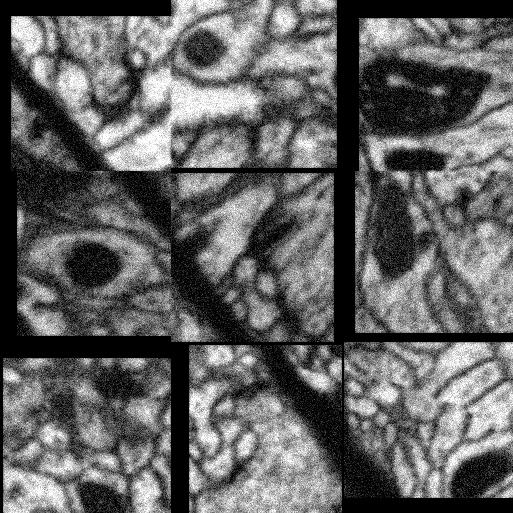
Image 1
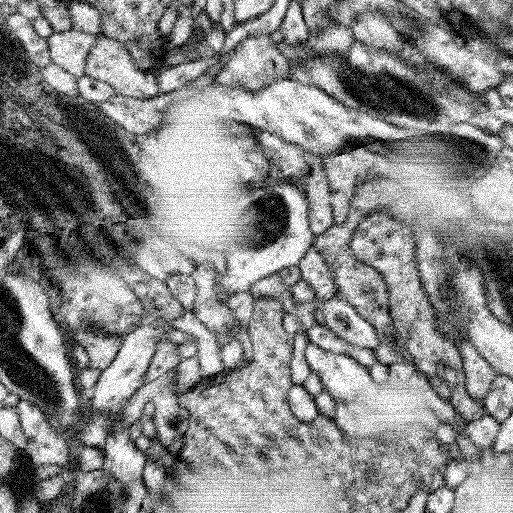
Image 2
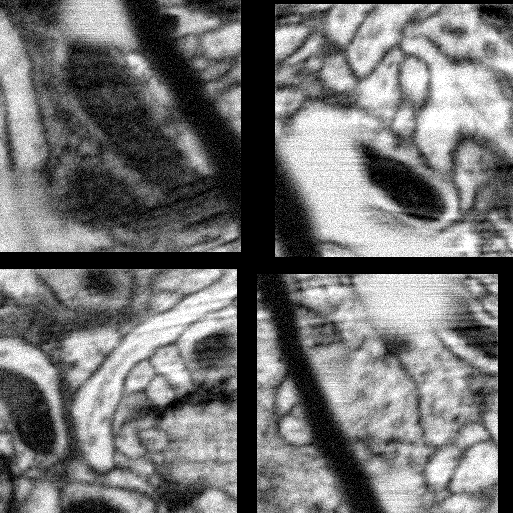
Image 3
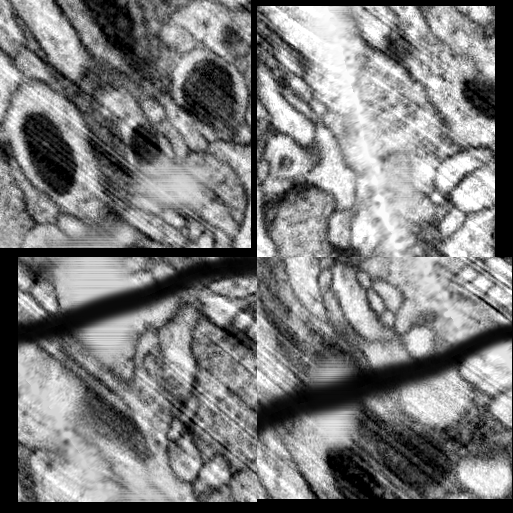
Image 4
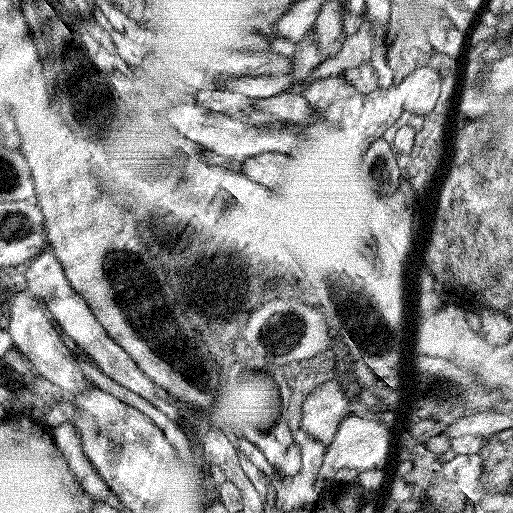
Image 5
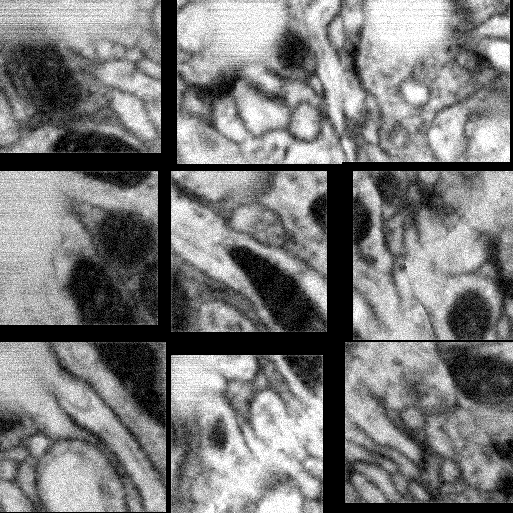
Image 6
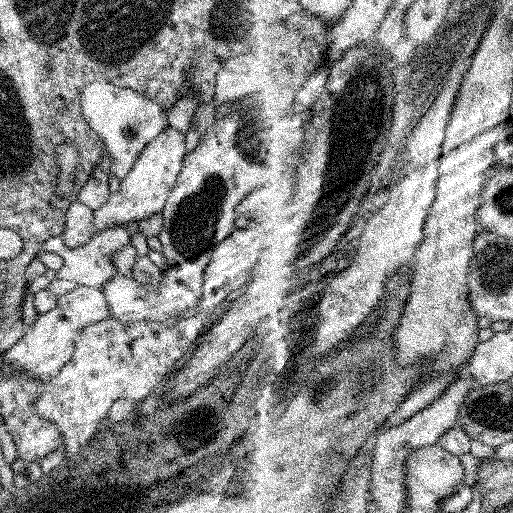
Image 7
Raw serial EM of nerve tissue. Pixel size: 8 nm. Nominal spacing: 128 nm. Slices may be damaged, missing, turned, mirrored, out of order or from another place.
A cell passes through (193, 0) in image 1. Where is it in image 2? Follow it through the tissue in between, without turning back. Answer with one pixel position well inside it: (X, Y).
(254, 2)

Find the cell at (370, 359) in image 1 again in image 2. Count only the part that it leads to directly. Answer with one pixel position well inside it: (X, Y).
(470, 410)

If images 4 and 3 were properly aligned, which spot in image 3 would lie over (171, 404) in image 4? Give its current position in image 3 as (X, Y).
(425, 223)

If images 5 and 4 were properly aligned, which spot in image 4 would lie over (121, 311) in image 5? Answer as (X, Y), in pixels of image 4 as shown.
(99, 26)

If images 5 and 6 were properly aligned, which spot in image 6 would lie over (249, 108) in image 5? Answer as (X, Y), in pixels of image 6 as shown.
(272, 139)

